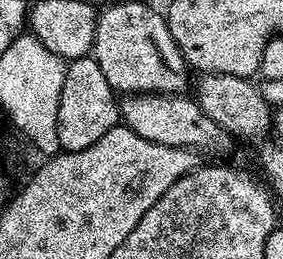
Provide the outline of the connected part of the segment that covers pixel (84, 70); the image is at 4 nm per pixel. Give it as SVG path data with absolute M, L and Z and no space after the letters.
M92 57L70 59L67 63L67 77L63 77L63 93L59 93L59 141L61 151L82 151L87 145L95 145L107 129L118 126L121 108L113 86L103 77L97 60Z

